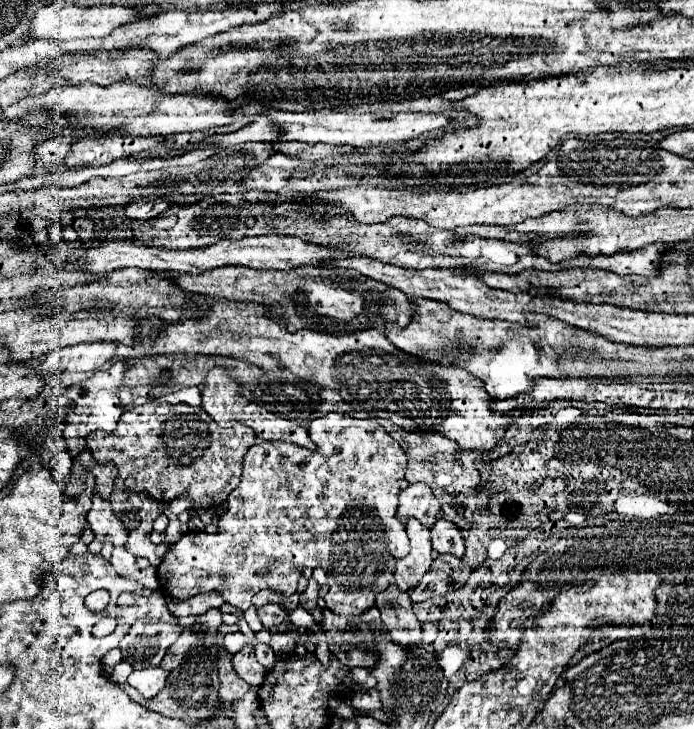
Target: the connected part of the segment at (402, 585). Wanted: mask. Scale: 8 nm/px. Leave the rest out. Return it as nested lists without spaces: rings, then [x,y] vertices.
[[[409,519],[407,535],[411,541],[411,553],[399,559],[395,565],[395,581],[397,581],[397,587],[403,591],[419,585],[421,575],[431,567],[431,561],[433,561],[429,529],[421,525],[417,519]]]

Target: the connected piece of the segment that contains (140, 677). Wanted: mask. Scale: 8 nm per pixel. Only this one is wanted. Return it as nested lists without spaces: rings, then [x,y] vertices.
[[[147,667],[144,669],[134,670],[127,679],[127,683],[131,687],[135,687],[145,699],[155,697],[163,687],[165,687],[165,679],[167,679],[169,671],[165,671],[163,667]]]

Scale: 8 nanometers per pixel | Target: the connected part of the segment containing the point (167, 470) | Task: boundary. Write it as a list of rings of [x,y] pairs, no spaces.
[[[147,399],[143,405],[125,411],[113,433],[93,431],[87,437],[87,449],[99,463],[113,461],[117,465],[117,483],[115,491],[123,489],[123,479],[133,475],[137,479],[135,491],[145,491],[155,501],[171,501],[181,493],[189,493],[197,507],[219,507],[227,501],[227,495],[239,485],[243,457],[247,449],[256,443],[254,431],[241,423],[235,427],[223,428],[215,421],[191,419],[191,407],[185,403],[165,403],[163,399]]]

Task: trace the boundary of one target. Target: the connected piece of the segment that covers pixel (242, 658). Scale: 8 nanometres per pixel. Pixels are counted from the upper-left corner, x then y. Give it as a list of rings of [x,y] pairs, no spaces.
[[[255,641],[243,645],[243,649],[233,655],[232,664],[235,665],[235,671],[243,681],[247,681],[249,685],[261,685],[267,675],[267,669],[259,661],[255,661],[253,645]]]

